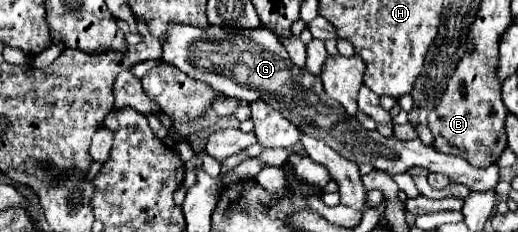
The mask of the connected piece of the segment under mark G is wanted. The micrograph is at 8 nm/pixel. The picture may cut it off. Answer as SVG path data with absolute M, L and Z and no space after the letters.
M171 24L167 36L163 38L163 60L183 70L191 78L207 82L213 90L229 98L243 102L263 98L301 132L325 140L325 144L355 164L371 164L373 168L385 170L387 174L401 174L411 166L423 166L429 172L441 172L449 176L453 182L463 184L473 192L487 192L497 186L499 168L495 164L487 168L475 168L459 156L447 156L437 152L433 146L421 144L421 140L399 142L395 138L381 136L377 130L363 130L355 116L349 116L343 106L339 106L339 102L327 96L319 76L309 74L307 70L289 62L281 42L265 26L255 30L225 30L221 26L197 28Z

